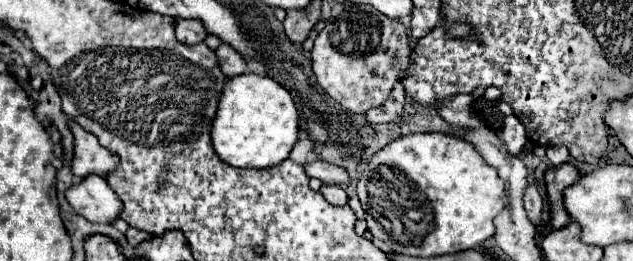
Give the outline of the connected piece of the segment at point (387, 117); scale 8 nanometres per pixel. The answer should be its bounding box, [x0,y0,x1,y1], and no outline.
[366,82,404,124]

